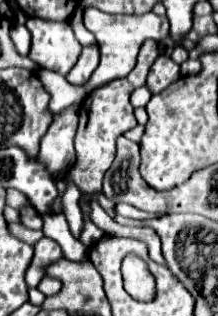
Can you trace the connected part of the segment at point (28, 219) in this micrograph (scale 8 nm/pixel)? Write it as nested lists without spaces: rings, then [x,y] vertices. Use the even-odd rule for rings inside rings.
[[[22,207],[20,209],[20,223],[24,225],[24,227],[30,227],[30,229],[42,229],[42,219],[40,219],[40,215],[32,209],[32,207]]]

